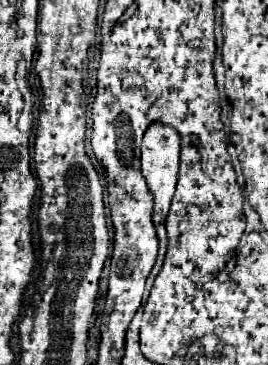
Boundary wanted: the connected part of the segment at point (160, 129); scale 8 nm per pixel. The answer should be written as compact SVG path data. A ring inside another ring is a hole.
M151 123L145 131L145 137L143 137L143 147L141 147L141 169L143 169L143 175L147 179L147 185L153 193L153 199L155 199L155 207L153 207L153 223L157 227L157 237L159 237L159 257L157 257L157 263L151 271L151 275L147 277L149 283L157 277L161 265L163 265L163 259L165 259L165 251L167 251L167 231L165 231L165 217L167 217L167 211L169 211L169 205L171 205L171 199L173 199L173 193L175 193L175 185L177 185L177 173L179 173L179 151L181 151L181 137L177 135L177 131L173 127L165 127L161 123Z

